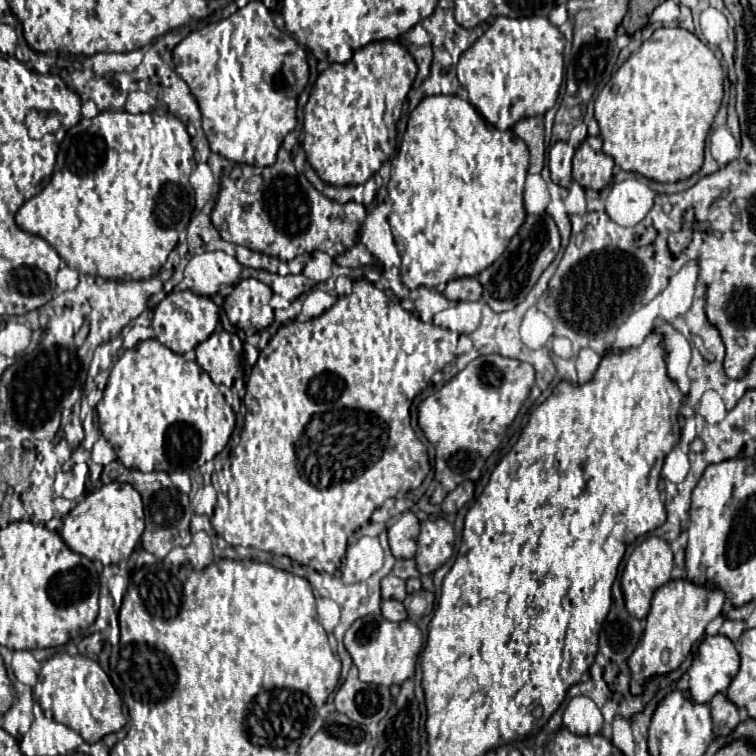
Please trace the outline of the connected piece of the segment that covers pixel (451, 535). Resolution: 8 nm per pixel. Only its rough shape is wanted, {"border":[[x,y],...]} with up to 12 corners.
{"border":[[445,518],[421,522],[415,564],[433,574],[453,556]]}

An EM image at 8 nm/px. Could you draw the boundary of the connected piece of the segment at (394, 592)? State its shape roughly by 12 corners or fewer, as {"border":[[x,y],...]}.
{"border":[[393,576],[381,580],[383,600],[405,600],[405,580]]}

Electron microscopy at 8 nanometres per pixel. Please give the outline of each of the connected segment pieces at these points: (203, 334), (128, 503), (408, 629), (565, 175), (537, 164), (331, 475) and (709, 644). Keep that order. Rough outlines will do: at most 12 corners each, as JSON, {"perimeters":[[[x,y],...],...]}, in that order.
{"perimeters":[[[193,292],[155,308],[155,338],[177,354],[217,326],[219,308]],[[131,484],[89,492],[63,520],[77,554],[119,564],[145,528]],[[369,614],[343,644],[359,680],[413,678],[423,636],[411,620]],[[557,142],[549,150],[555,184],[569,188],[573,148]],[[543,116],[519,120],[513,132],[529,148],[529,174],[545,162]],[[365,278],[261,350],[212,476],[231,546],[335,574],[419,488],[456,359]],[[705,636],[687,670],[689,692],[707,704],[727,690],[739,652]]]}

